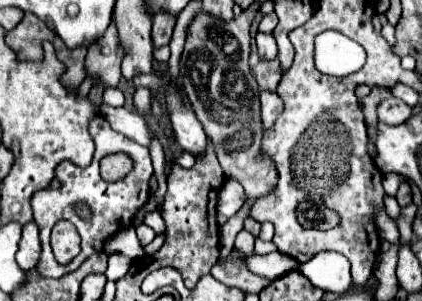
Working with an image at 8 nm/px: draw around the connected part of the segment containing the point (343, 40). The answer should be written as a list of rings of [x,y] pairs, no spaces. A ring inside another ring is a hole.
[[[325,31],[315,37],[315,65],[321,73],[345,77],[359,71],[365,63],[365,49],[353,39]]]

